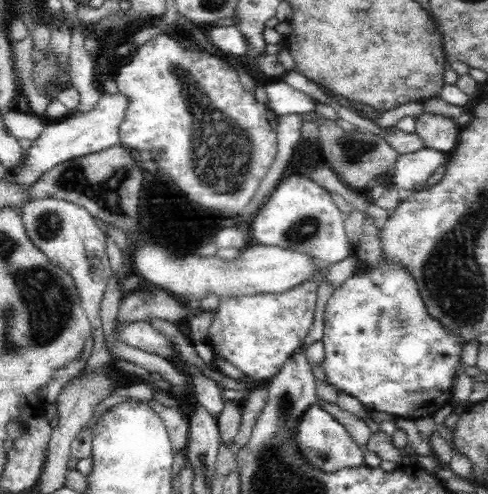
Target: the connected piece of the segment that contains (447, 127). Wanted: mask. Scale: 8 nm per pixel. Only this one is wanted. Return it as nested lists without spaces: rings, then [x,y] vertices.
[[[427,113],[416,118],[415,130],[415,133],[424,141],[424,147],[445,153],[454,149],[455,144],[458,143],[459,131],[462,131],[454,119]]]

